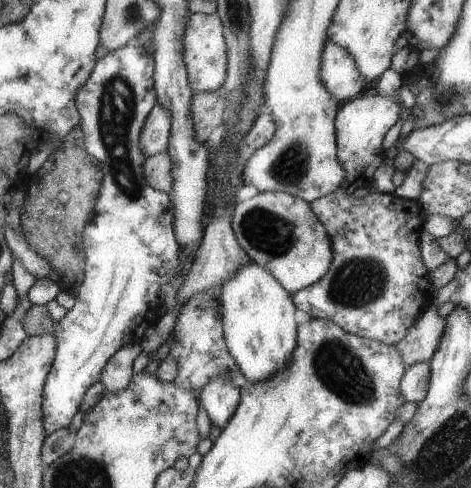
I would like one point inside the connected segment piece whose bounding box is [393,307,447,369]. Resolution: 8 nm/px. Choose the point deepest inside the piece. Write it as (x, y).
(424, 337)

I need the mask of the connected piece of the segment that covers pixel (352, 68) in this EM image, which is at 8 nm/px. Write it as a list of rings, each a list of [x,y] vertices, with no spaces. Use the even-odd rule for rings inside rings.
[[[328,42],[323,52],[321,82],[333,96],[343,101],[351,101],[372,90],[349,50],[333,42]]]

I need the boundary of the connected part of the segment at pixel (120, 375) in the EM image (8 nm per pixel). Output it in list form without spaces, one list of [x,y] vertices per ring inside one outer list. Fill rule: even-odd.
[[[131,342],[113,356],[101,374],[101,382],[109,392],[125,390],[133,380],[133,364],[143,354],[143,346]]]

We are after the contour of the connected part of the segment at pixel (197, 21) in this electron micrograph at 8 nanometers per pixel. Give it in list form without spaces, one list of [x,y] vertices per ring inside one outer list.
[[[189,14],[183,46],[185,46],[185,64],[189,72],[190,86],[194,93],[215,92],[223,88],[228,76],[229,46],[225,39],[224,21],[218,14]]]

